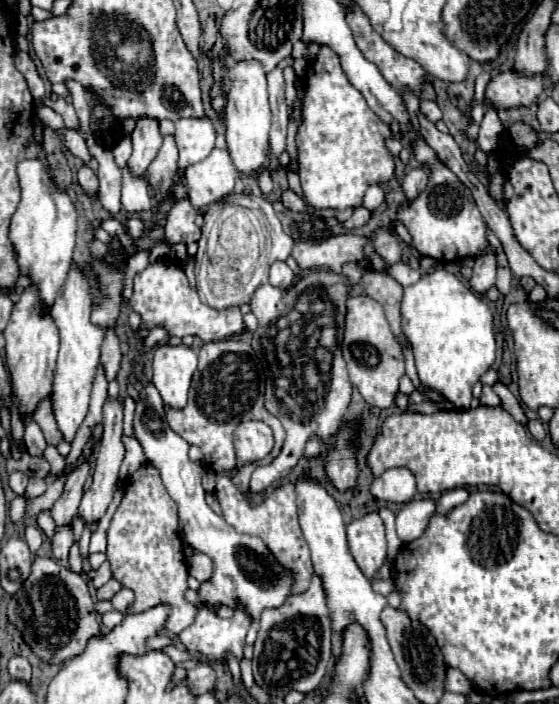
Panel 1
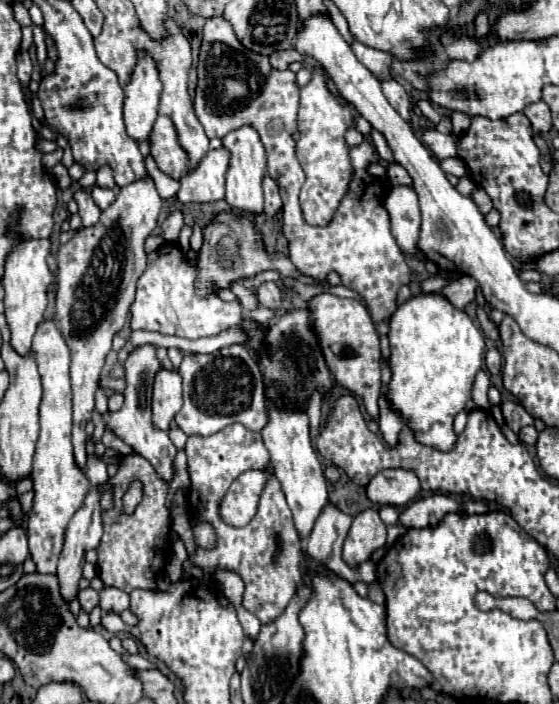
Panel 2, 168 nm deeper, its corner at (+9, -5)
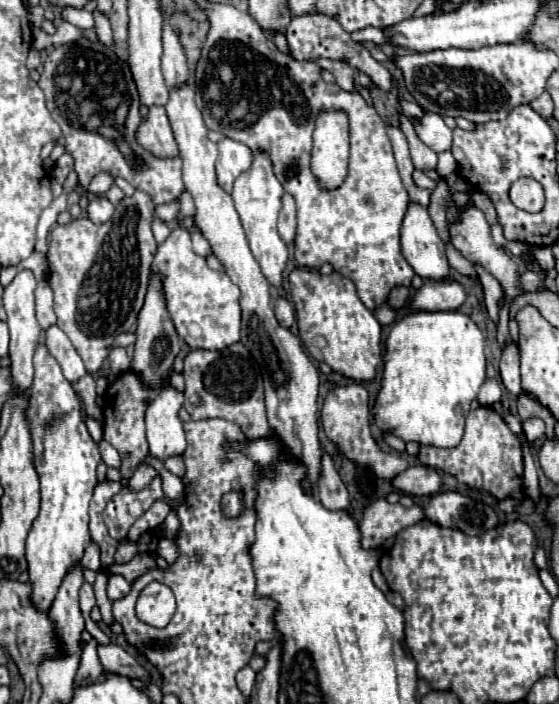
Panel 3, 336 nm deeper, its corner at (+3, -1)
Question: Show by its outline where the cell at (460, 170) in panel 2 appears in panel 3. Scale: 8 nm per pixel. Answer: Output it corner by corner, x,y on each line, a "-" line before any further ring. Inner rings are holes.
401,115
401,131
405,133
407,141
409,141
409,149
411,149
411,159
413,159
413,165
415,169
433,169
437,165
437,153
433,149
429,149
413,131
413,123

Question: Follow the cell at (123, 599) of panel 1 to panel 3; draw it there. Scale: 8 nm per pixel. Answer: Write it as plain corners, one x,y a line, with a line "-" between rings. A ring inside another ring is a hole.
111,575
111,577
109,577
107,595
109,595
111,601
117,601
117,599
121,599
121,597
125,597
125,595
129,593
129,587
131,587
131,583
125,581
125,577
121,577
121,575

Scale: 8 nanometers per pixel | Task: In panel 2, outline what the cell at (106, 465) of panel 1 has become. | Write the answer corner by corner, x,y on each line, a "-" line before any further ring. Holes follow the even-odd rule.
93,487
85,501
83,501
83,507
73,515
69,527
67,527
67,535
65,535
65,547
61,551
61,557
59,557
59,565
57,565
57,581
59,581
59,593
61,597
71,603
75,597
77,597
77,591
79,591
79,579
81,579
81,569
83,569
83,563
85,563
85,551
87,549
95,549
99,545
99,539
103,535
103,525
101,525
101,515
103,515
103,509
99,505
99,491
97,487

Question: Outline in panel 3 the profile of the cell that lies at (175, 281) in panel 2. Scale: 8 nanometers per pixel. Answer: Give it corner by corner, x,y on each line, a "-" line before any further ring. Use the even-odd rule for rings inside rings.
185,227
173,229
165,243
157,247
151,273
163,277
163,297
177,335
187,341
191,349
225,349
239,341
241,307
237,285
219,271
209,269
205,257
195,255
191,237

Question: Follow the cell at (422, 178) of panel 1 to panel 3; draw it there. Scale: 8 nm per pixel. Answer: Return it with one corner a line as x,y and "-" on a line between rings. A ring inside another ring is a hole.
409,203
401,225
401,251
413,271
423,279
445,279
449,263
445,243
441,241
427,209
419,203

